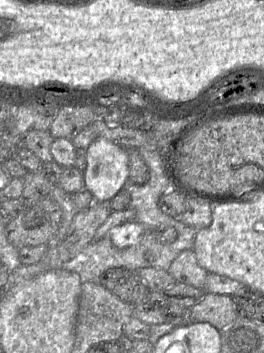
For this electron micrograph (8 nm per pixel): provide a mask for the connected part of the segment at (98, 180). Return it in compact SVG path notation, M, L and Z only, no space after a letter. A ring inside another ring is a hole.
M96 138L86 149L86 169L83 172L84 189L88 190L96 202L108 203L125 186L129 177L127 151L119 145L103 138Z

